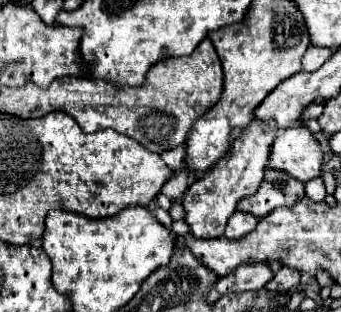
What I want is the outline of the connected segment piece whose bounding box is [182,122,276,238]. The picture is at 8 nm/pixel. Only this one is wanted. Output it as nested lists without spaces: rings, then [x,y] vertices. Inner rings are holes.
[[[254,122],[250,124],[242,136],[234,142],[232,150],[218,160],[218,164],[200,176],[184,196],[186,208],[186,222],[196,238],[218,238],[224,234],[224,226],[228,218],[236,212],[236,204],[248,196],[256,194],[262,178],[264,168],[268,162],[272,140],[276,138],[274,122]]]

